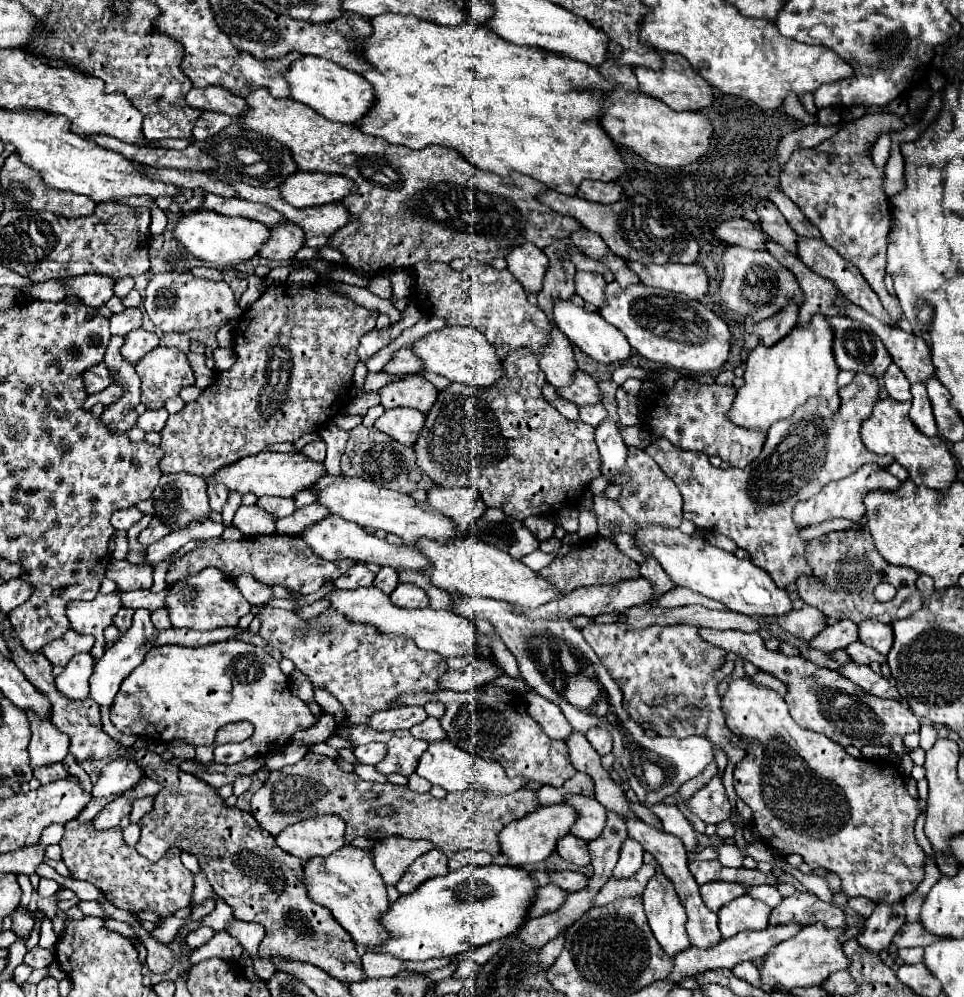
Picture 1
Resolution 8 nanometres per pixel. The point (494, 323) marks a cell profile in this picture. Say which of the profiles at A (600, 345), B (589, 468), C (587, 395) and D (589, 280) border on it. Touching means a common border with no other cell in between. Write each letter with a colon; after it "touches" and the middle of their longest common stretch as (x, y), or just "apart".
A: touches (565, 335)
B: touches (536, 354)
C: touches (571, 382)
D: apart

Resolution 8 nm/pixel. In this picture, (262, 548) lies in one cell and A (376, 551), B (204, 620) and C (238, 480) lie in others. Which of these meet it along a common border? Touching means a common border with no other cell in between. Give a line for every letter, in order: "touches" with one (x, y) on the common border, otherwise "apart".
A: touches (321, 556)
B: touches (200, 571)
C: apart

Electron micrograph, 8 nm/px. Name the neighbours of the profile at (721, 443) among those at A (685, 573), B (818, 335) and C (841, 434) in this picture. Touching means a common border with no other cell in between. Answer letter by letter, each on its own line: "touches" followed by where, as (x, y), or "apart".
A: apart
B: touches (736, 423)
C: touches (680, 447)

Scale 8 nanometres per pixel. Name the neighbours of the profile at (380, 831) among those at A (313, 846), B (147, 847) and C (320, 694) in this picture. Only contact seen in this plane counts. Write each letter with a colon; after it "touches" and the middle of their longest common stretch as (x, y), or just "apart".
A: touches (317, 816)
B: touches (260, 825)
C: apart

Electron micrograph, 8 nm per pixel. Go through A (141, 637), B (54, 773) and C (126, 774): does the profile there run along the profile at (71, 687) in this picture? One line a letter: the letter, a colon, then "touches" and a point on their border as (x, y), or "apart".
A: touches (89, 678)
B: apart
C: apart

